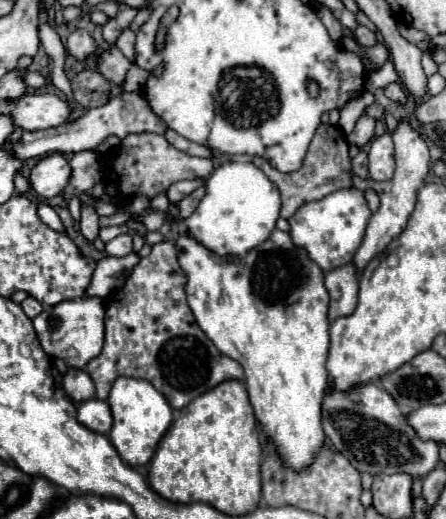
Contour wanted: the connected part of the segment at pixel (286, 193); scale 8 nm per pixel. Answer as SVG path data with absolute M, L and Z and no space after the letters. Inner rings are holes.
M320 125L310 147L308 153L304 157L304 163L298 171L292 173L280 173L278 169L274 169L266 159L262 157L254 157L252 163L256 167L260 167L266 177L278 185L280 193L282 193L282 211L280 215L284 219L288 219L290 215L294 215L294 211L298 207L302 207L304 203L322 199L328 193L334 193L338 189L350 189L352 187L352 165L350 165L350 155L348 155L348 143L346 139L340 137L338 129L332 125Z

